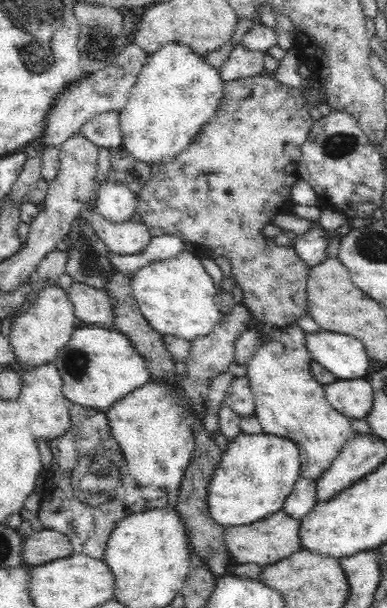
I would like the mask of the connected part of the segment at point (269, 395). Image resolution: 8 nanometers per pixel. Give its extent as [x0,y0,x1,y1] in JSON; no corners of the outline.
[246,316,356,481]

